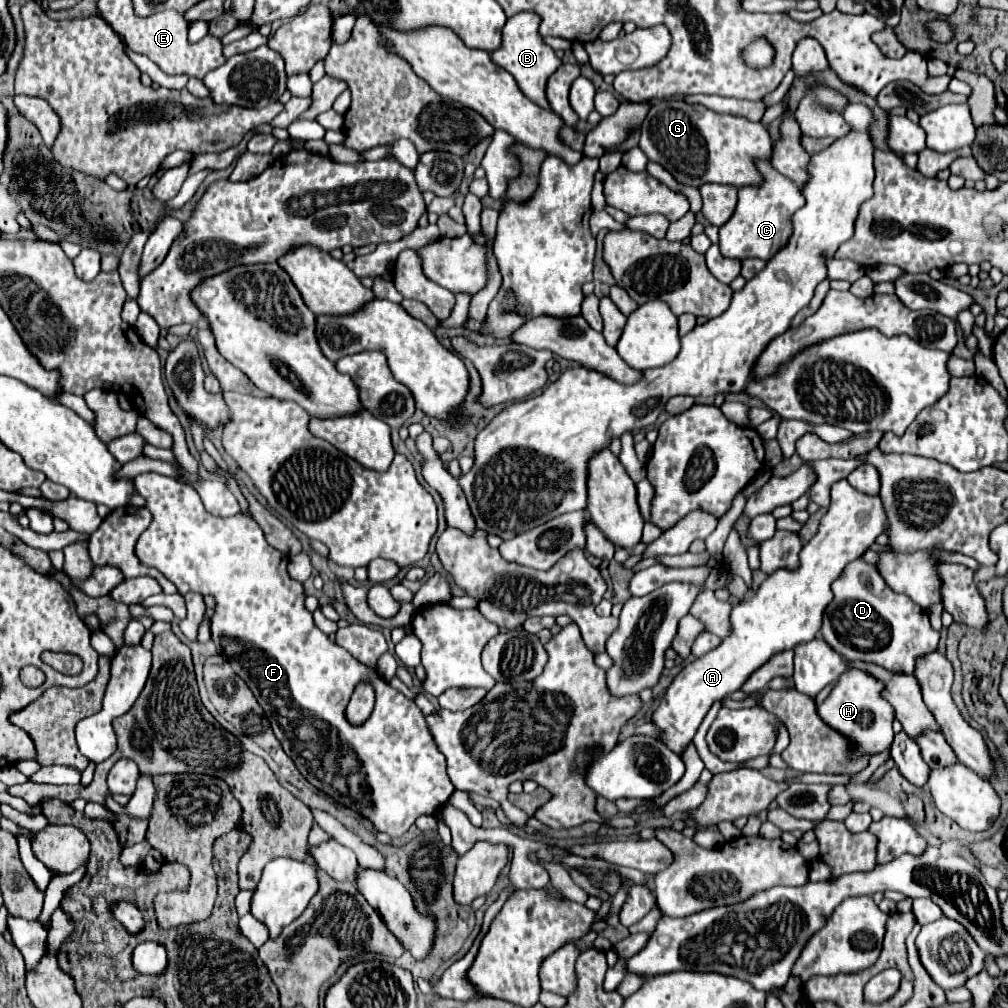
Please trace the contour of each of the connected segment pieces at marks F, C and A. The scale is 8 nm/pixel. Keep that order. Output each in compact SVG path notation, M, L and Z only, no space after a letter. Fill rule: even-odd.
M154 472L136 476L134 488L146 498L146 506L154 516L150 528L142 532L136 544L138 558L148 566L158 568L174 582L178 592L184 594L194 590L216 598L212 642L216 642L220 656L230 662L232 670L254 692L276 738L296 764L298 772L334 802L344 804L370 820L376 832L386 832L392 838L408 832L418 816L436 814L440 806L448 802L454 784L446 774L446 758L436 748L420 708L414 700L408 700L402 692L384 682L376 672L368 672L364 664L356 662L344 648L330 642L328 636L316 628L312 614L304 606L302 584L292 580L286 572L288 558L266 542L264 532L254 518L246 518L244 514L230 518L214 516L206 512L192 486L178 484L178 480ZM366 678L370 678L376 688L376 706L364 724L352 726L344 718L344 708L348 706L356 684ZM364 796L370 798L370 804L362 804Z
M760 162L760 172L764 174L764 186L746 186L738 190L738 206L732 218L720 228L720 252L726 258L760 258L768 262L788 242L788 236L792 234L790 216L804 206L804 196L800 188L792 180L776 172L770 162Z
M848 480L836 482L817 533L802 546L800 568L774 572L748 600L734 606L730 616L732 634L722 640L718 648L684 666L668 686L660 706L652 714L652 724L660 730L656 738L682 756L716 700L740 690L748 676L774 654L794 650L798 644L814 640L822 626L822 612L832 602L830 584L842 574L846 564L860 558L884 532L888 532L888 518L880 496L862 494L854 490Z

